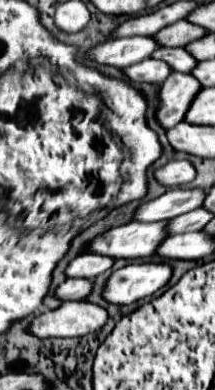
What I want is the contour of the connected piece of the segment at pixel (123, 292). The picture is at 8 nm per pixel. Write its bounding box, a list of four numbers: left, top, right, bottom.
[101,262,171,306]

